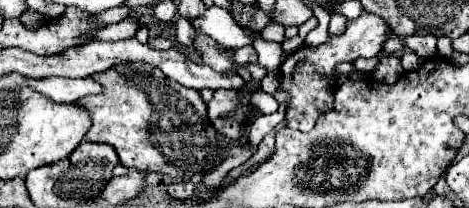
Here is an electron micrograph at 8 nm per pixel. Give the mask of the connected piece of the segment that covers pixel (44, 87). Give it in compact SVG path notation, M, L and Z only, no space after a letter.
M49 77L49 79L29 79L29 87L37 89L41 95L49 97L57 103L75 103L85 95L101 93L101 85L93 77L85 79L65 79L65 77Z

